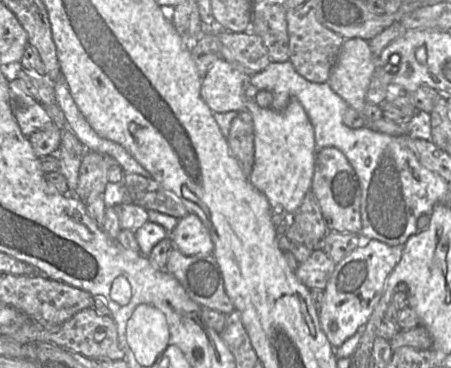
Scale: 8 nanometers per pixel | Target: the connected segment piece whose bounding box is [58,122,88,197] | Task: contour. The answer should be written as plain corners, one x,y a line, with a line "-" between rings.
66,122
58,149
60,165
58,172
66,178
68,186
67,191
63,194
65,197
71,197
75,194
80,166
87,152
87,148
78,140

